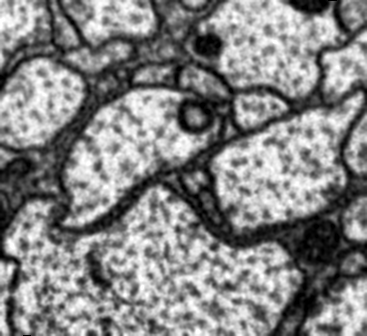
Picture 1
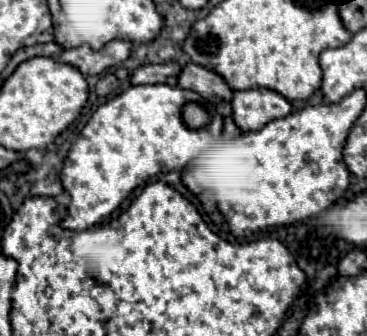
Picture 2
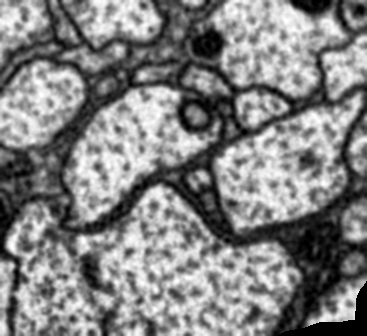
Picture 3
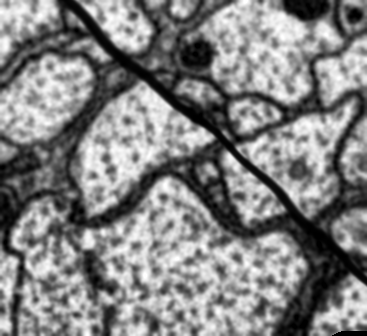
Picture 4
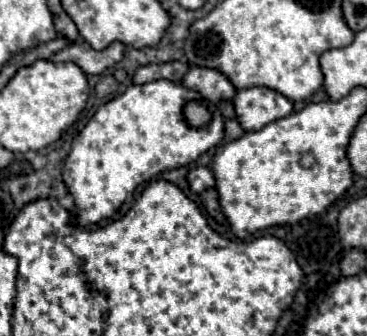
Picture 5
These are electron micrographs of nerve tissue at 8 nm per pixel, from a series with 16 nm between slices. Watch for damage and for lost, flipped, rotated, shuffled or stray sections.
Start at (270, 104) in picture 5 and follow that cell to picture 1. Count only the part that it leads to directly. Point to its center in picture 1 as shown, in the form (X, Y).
(251, 111)

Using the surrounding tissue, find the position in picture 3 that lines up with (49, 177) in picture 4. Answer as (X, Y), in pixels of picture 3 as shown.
(44, 182)

